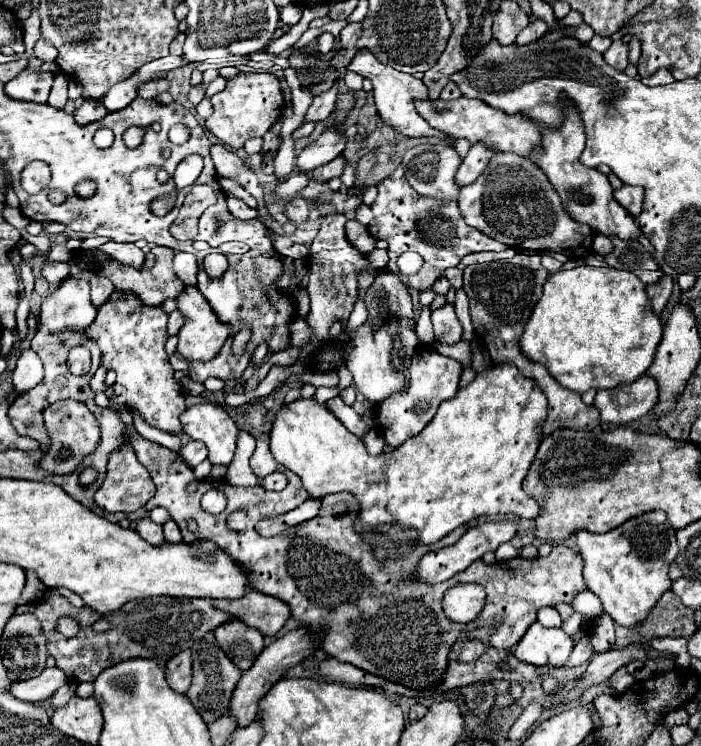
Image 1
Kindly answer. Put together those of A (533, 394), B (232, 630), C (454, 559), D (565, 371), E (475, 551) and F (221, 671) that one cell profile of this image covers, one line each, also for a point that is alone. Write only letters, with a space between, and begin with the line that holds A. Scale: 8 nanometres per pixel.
A
B
C E
D
F

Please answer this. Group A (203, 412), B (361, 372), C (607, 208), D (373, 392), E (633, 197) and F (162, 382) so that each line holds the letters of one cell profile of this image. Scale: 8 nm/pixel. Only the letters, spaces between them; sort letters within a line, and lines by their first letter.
A
B D
C
E
F

